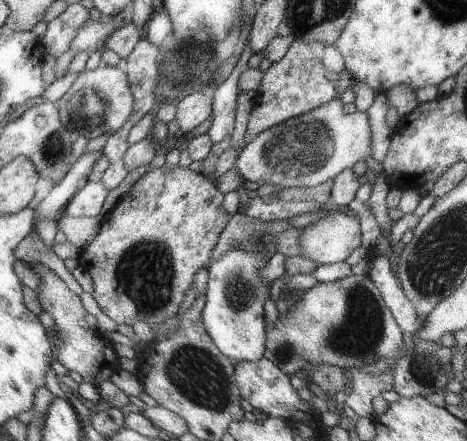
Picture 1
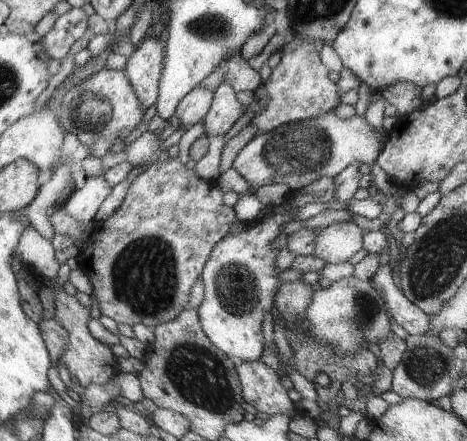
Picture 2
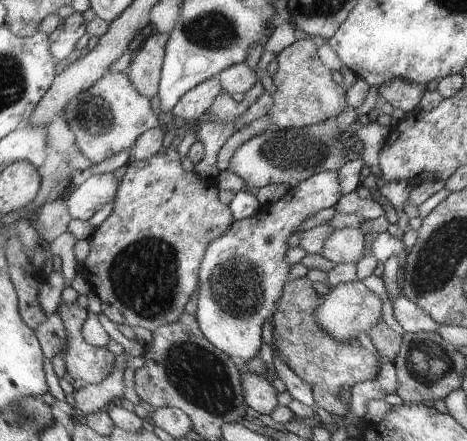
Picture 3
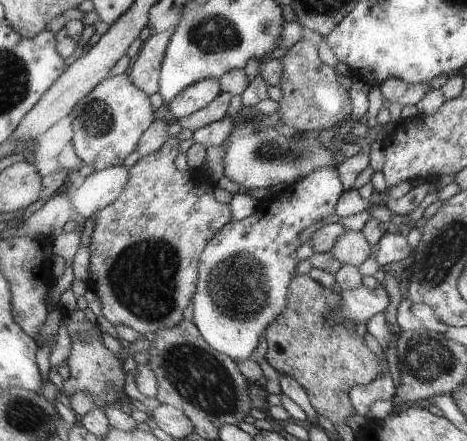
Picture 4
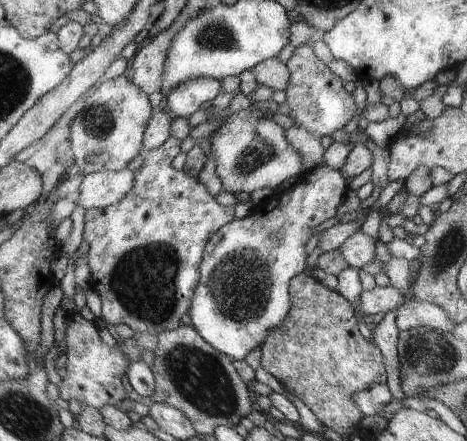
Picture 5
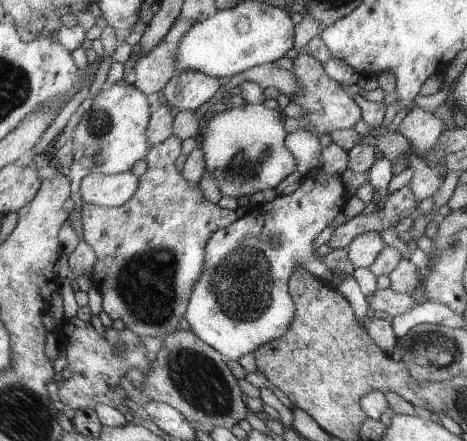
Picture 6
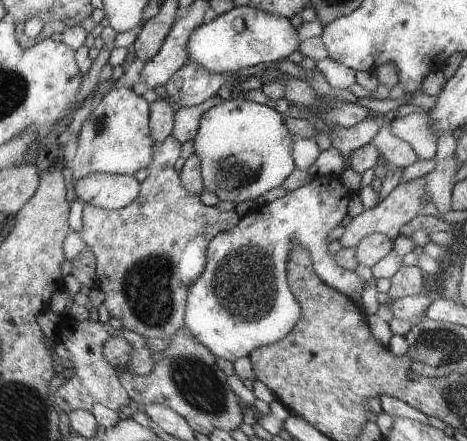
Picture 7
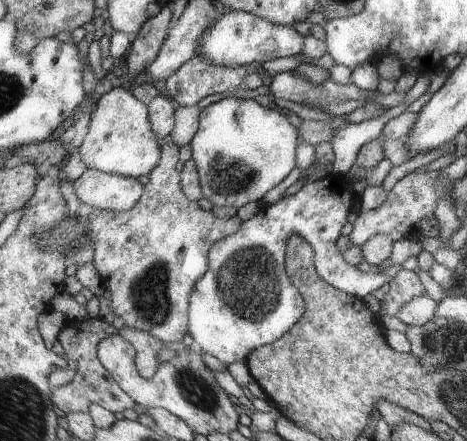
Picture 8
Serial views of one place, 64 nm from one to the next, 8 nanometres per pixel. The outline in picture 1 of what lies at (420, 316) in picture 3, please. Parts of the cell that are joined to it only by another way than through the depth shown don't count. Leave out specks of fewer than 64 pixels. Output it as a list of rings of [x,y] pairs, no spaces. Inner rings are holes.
[[[377,252],[375,260],[371,262],[371,274],[369,276],[381,288],[381,292],[385,296],[385,306],[389,306],[389,310],[393,312],[393,318],[397,320],[397,326],[401,326],[401,330],[403,332],[409,332],[411,336],[415,332],[419,332],[423,326],[419,322],[417,310],[413,308],[411,300],[405,296],[399,280],[391,274],[389,258],[387,256],[381,256]]]

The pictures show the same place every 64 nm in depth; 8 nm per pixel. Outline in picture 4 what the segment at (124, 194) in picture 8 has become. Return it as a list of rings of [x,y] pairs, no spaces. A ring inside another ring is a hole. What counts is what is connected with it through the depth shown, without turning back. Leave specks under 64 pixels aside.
[[[123,164],[111,166],[101,172],[97,170],[85,180],[85,184],[79,190],[73,192],[73,196],[69,196],[73,202],[73,214],[83,216],[85,220],[97,216],[101,210],[119,200],[127,184],[129,168],[125,168]]]

